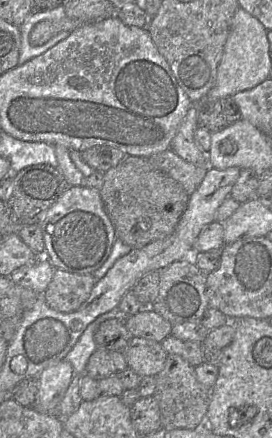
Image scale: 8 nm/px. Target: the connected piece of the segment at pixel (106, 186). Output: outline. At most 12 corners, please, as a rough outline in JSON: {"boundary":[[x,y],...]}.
{"boundary":[[126,156],[99,192],[132,249],[170,236],[189,202],[149,158]]}

